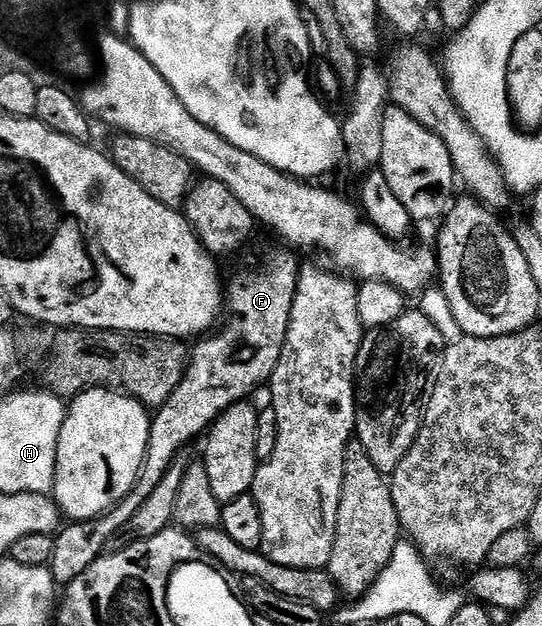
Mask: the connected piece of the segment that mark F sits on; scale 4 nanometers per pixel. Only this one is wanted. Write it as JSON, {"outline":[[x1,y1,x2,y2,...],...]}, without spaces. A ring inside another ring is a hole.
{"outline":[[283,249,271,254,267,259,267,264,260,271,251,271,244,279,237,280,232,289,230,286,229,311,231,307,231,320,228,321,224,331,216,330,210,337,200,338,194,344,196,347,190,348,187,368,181,377,181,385,177,385,177,389,173,389,169,401,165,401,162,407,154,412,143,468,139,470,139,476,131,492,117,506,110,507,106,514,95,519,70,522,54,538,53,557,49,566,51,576,58,586,66,587,102,555,109,537,123,530,128,521,143,508,145,500,153,494,153,489,157,489,157,485,161,485,167,470,176,466,178,459,175,458,182,453,183,446,190,439,197,438,199,434,200,438,219,416,225,414,234,403,242,403,251,397,247,395,253,394,262,383,263,386,270,384,273,373,281,361,281,353,285,349,285,337,289,333,289,317,297,293,300,270,301,263,298,263,291,252]]}

